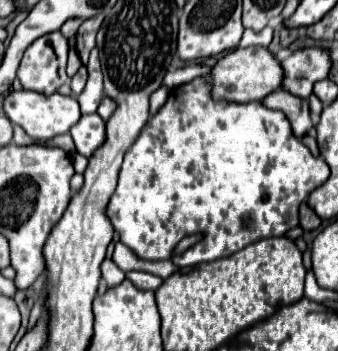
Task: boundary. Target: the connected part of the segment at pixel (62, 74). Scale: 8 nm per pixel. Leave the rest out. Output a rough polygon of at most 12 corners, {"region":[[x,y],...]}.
{"region":[[60,32],[34,40],[20,62],[22,88],[54,94],[66,80]]}

